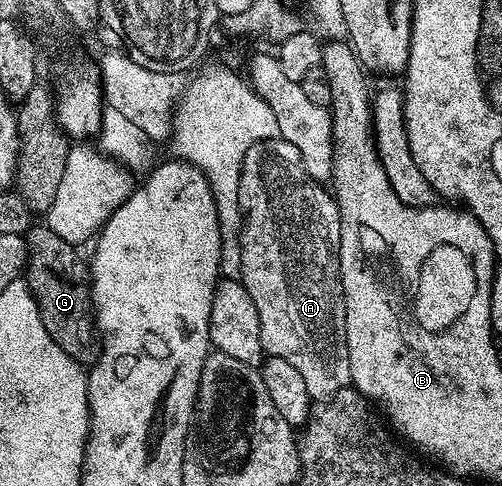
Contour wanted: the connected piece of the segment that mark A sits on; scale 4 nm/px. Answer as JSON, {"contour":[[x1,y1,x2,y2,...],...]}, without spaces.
{"contour":[[268,139,258,141,243,160,241,175,239,176,239,206,243,209,243,234,238,243,241,247,241,267,239,277,249,291,249,299,253,299,253,307,257,307,257,319,261,319,261,343,264,354,280,357,293,363,297,372,305,379,305,387,309,387,309,395,313,399,330,399,337,391,351,385,351,368,349,367,349,351,347,350,347,336,345,335,345,303,343,302,343,284,339,270,339,240,341,239,341,215,339,204,330,192,327,193,320,182,311,178,305,169,305,163,293,147,293,143,282,139]]}

